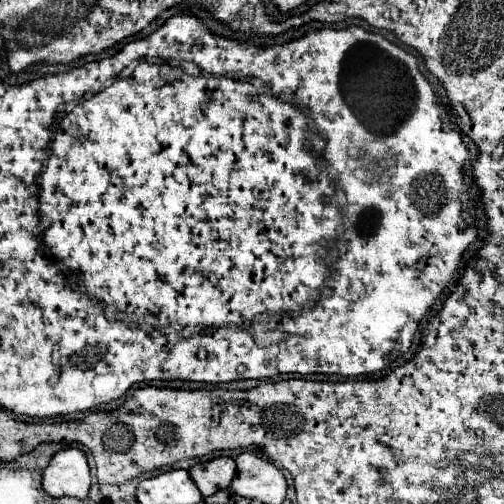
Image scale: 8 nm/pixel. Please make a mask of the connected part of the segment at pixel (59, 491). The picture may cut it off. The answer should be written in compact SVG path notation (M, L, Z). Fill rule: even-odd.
M77 448L59 450L43 470L43 488L53 498L75 496L87 498L91 486L91 474L87 456Z

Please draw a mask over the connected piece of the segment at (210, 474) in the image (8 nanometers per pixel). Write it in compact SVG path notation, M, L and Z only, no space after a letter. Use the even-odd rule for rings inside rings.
M213 458L203 464L195 464L191 470L191 480L199 486L203 496L211 496L217 490L223 490L235 478L235 460L233 458Z

